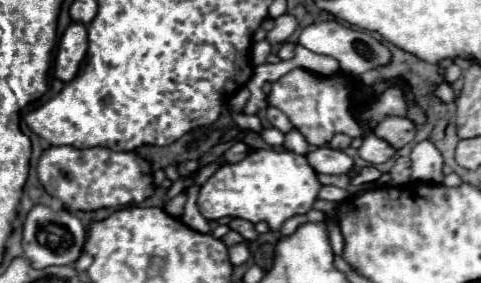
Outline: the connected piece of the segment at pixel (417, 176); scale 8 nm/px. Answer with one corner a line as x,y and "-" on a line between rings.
418,142
410,154
412,160
412,182
418,184
440,184
444,174
442,174
442,156
438,148
430,142

